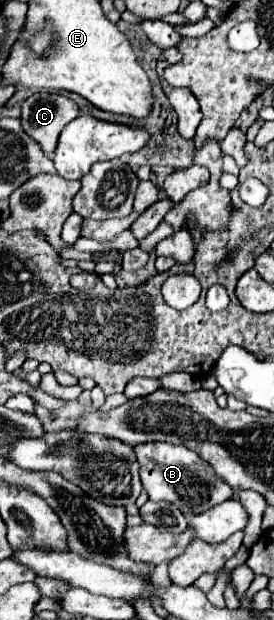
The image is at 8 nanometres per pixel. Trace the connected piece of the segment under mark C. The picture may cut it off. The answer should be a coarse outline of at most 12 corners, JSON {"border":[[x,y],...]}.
{"border":[[38,91],[22,101],[22,129],[52,157],[78,105]]}

